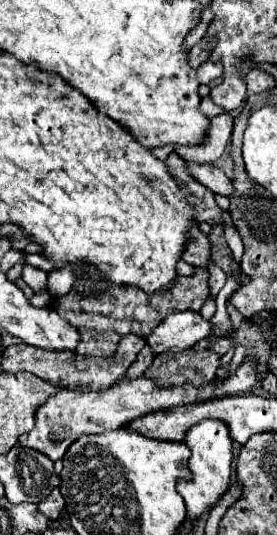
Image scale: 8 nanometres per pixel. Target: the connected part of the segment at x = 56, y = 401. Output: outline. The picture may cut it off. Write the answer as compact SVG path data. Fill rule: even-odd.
M246 360L228 380L224 380L220 386L214 386L210 382L208 386L202 386L200 390L192 386L170 386L168 390L156 390L148 378L138 378L138 380L124 380L120 384L114 384L112 390L104 392L74 392L74 390L60 390L54 396L50 396L42 406L38 406L34 420L36 426L32 432L28 432L24 438L20 438L20 444L26 448L34 448L42 454L46 454L50 460L60 460L66 450L70 448L72 442L76 442L84 434L102 434L108 430L122 428L126 422L140 418L144 414L172 408L178 404L192 404L196 400L212 400L218 396L232 396L232 394L242 394L248 392L254 384L258 382L258 370L252 360ZM56 430L64 430L56 434Z

